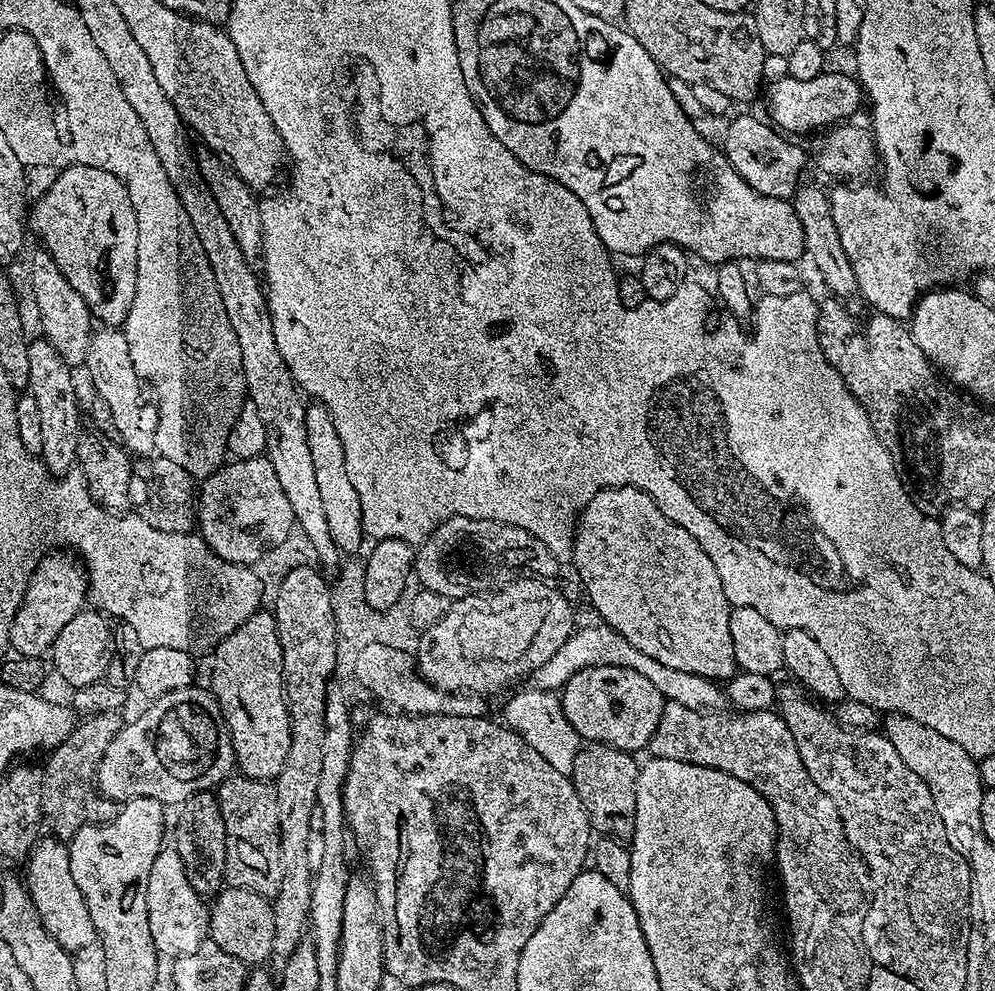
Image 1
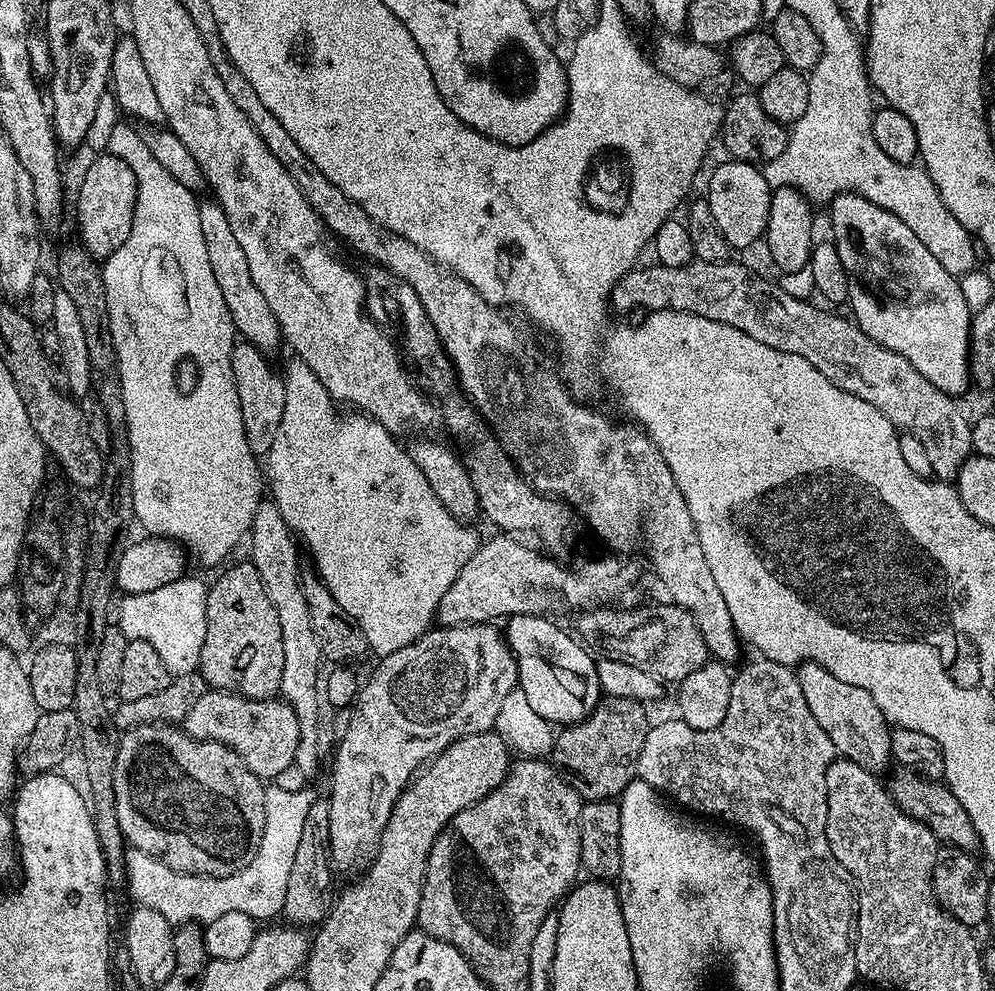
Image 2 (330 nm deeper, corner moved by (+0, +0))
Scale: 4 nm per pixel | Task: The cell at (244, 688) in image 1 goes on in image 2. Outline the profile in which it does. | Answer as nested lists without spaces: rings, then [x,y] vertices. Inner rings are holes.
[[[252,563],[230,564],[208,589],[206,642],[202,642],[198,671],[209,689],[232,692],[248,700],[270,700],[282,686],[278,610],[274,610],[274,602],[270,602],[270,594],[266,594],[266,586],[262,586],[262,578]]]

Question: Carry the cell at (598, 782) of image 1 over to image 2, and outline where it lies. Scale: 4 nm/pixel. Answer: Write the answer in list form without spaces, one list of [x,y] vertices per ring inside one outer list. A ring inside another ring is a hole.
[[[604,696],[589,716],[576,724],[561,727],[555,733],[550,753],[551,763],[560,773],[561,778],[580,795],[581,801],[610,800],[619,797],[620,793],[624,791],[624,787],[637,779],[638,754],[642,754],[642,742],[646,742],[646,734],[650,727],[648,712],[644,708],[647,707],[638,700]]]

